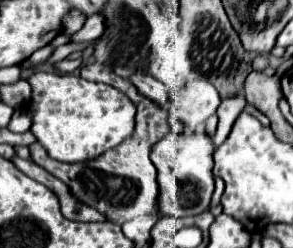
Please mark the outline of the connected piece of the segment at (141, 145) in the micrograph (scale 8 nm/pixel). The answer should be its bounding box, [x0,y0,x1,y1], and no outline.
[30,62,168,224]

